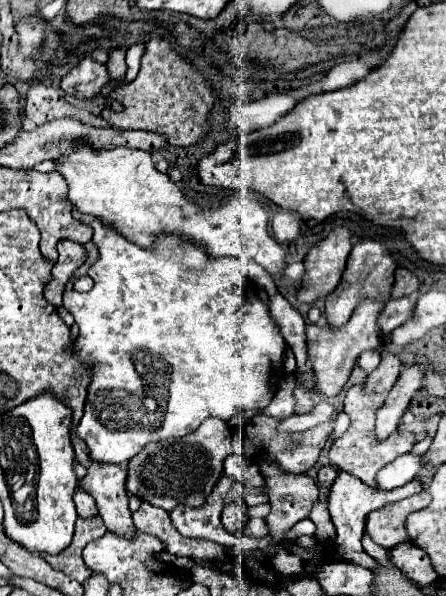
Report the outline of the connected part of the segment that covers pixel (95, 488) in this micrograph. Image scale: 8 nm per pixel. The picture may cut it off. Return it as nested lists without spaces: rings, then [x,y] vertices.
[[[73,434],[73,448],[77,454],[77,462],[89,468],[89,474],[85,478],[81,478],[79,486],[83,486],[97,502],[99,514],[107,526],[109,532],[115,532],[117,536],[127,536],[129,540],[135,538],[137,528],[133,524],[133,514],[129,510],[129,500],[127,500],[127,490],[125,490],[125,482],[127,482],[127,468],[119,466],[119,464],[97,464],[93,460],[89,460],[87,456],[87,446]]]

